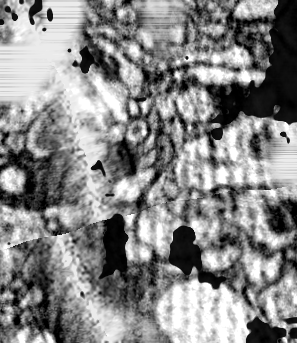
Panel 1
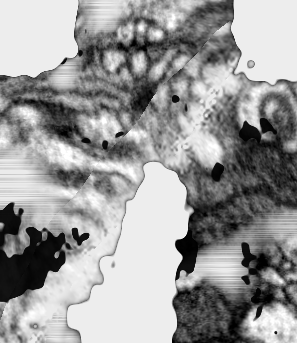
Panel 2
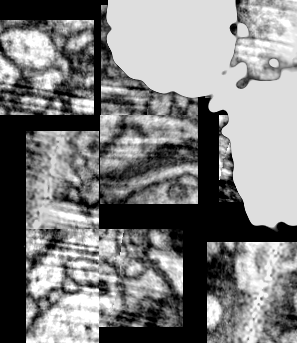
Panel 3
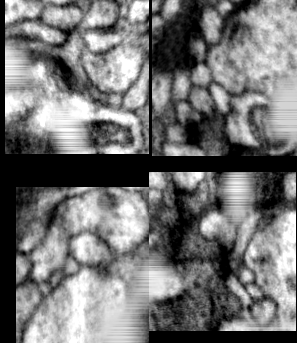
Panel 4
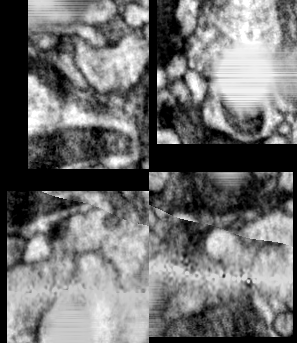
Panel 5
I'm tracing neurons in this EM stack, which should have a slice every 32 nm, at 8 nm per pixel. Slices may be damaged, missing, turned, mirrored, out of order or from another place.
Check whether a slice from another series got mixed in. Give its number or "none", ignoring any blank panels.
none

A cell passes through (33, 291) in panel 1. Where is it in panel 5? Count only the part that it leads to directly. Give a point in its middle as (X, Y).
(262, 310)

